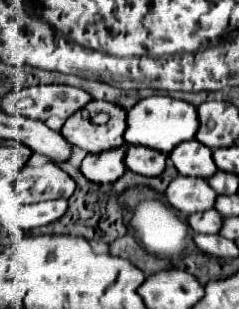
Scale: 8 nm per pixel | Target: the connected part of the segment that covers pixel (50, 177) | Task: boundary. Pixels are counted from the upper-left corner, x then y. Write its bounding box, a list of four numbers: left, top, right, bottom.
[25,162,75,204]

